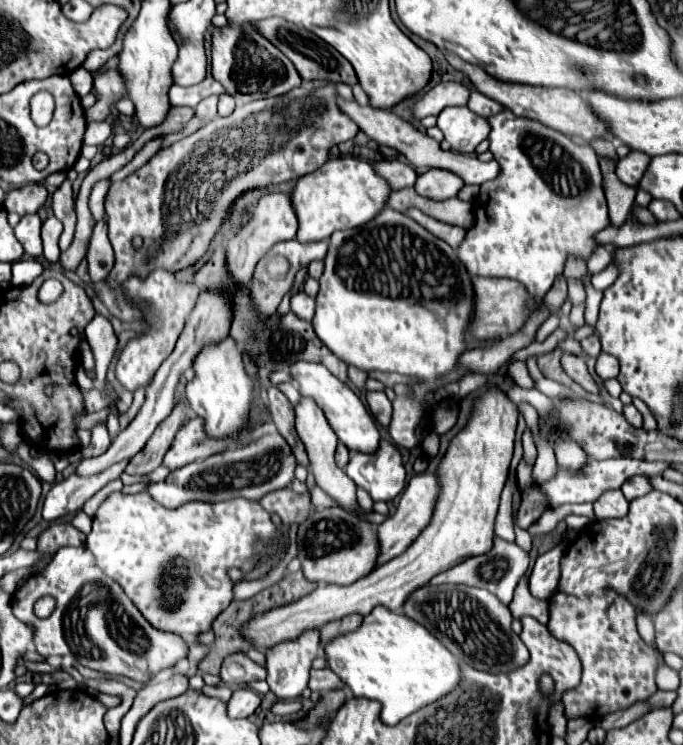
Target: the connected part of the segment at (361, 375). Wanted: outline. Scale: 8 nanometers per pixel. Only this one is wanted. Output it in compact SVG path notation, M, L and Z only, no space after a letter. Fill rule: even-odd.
M349 367L349 379L351 379L351 385L355 385L357 389L363 389L365 387L365 381L367 381L367 373L357 369L357 367Z

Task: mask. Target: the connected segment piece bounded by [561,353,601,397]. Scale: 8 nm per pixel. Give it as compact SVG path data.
M563 355L561 359L561 365L565 369L565 373L575 381L579 383L585 391L593 393L593 395L599 395L601 397L601 391L599 391L599 385L595 383L595 379L589 375L587 371L587 365L585 365L585 359L583 357L575 357L575 355Z

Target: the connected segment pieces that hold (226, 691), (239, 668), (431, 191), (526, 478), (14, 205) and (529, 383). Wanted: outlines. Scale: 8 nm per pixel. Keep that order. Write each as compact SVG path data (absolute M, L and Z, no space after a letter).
M205 685L205 687L201 689L201 693L203 693L203 695L209 695L209 697L217 697L217 699L221 699L221 701L229 701L233 691L231 691L227 685L219 685L219 687L209 687L209 685Z
M241 653L227 657L221 665L221 681L233 689L259 679L265 679L265 669Z
M429 169L417 177L415 189L417 189L417 193L421 193L425 197L443 201L443 199L457 197L457 193L463 189L463 185L465 185L465 181L447 169Z
M521 459L519 467L517 467L517 485L521 491L525 491L531 483L533 483L533 465L527 463L525 459Z
M33 183L33 185L25 185L19 187L15 191L9 191L5 197L5 209L13 209L21 215L25 213L35 213L47 197L47 189L41 183Z
M515 361L515 363L511 363L509 365L509 373L513 375L513 379L515 379L515 383L519 385L519 387L523 387L523 389L533 389L535 385L535 381L533 381L533 377L529 375L529 371L527 371L527 365L525 365L525 361Z

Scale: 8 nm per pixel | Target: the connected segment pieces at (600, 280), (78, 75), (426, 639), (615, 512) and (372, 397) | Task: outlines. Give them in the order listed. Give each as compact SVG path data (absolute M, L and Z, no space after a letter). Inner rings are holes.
M607 265L601 273L597 273L597 275L593 275L593 279L591 279L591 283L593 283L593 287L595 289L601 289L601 291L605 291L615 279L617 279L617 265Z
M81 67L81 69L77 69L77 71L71 73L71 85L73 85L75 93L77 93L79 97L83 97L83 95L87 95L87 93L91 91L91 87L93 87L93 77L91 77L89 71L85 71L85 69Z
M385 607L373 609L357 631L333 639L325 653L329 667L355 697L381 703L381 721L385 725L397 725L417 709L443 699L463 681L459 659L433 633Z
M619 489L607 491L593 503L593 509L595 509L595 521L623 517L629 511L629 501L623 497L623 493Z
M369 391L367 405L369 405L373 417L377 419L377 423L387 427L391 421L391 401L387 399L387 395L383 391Z

